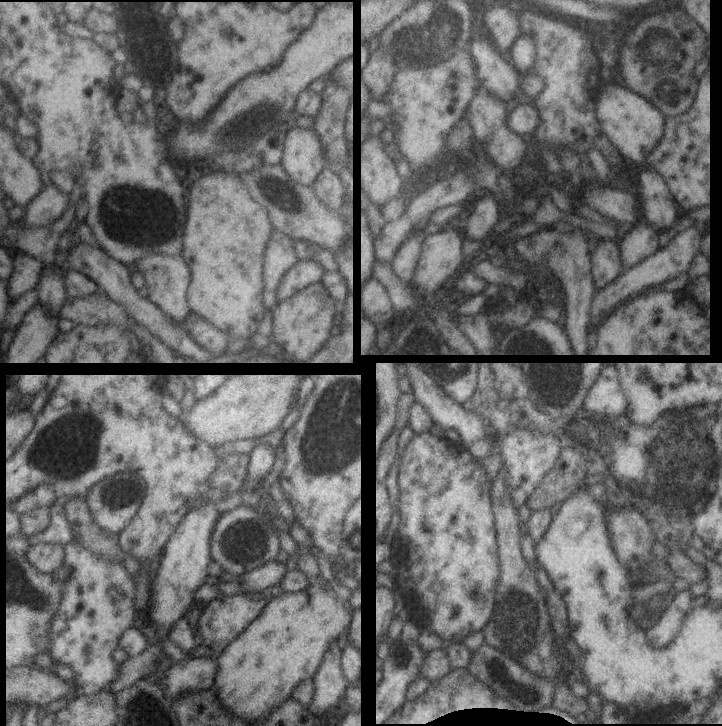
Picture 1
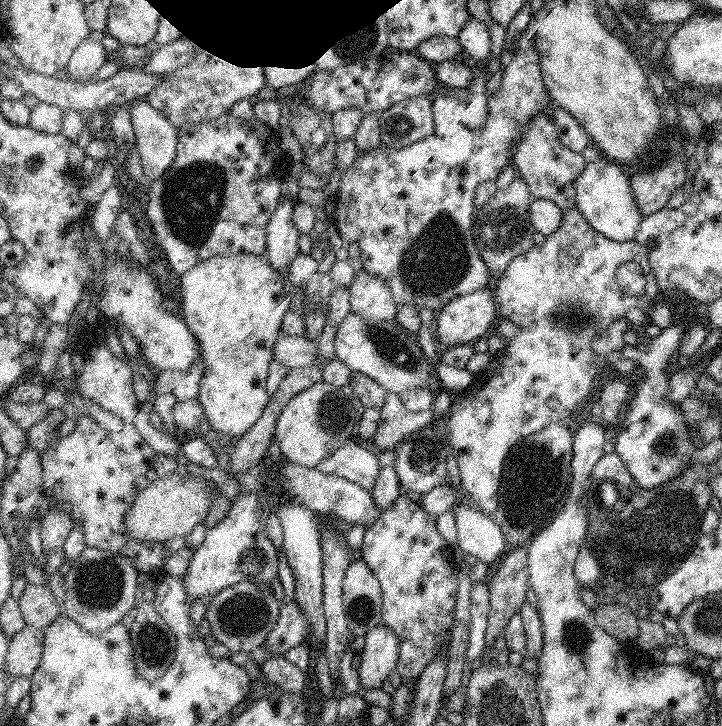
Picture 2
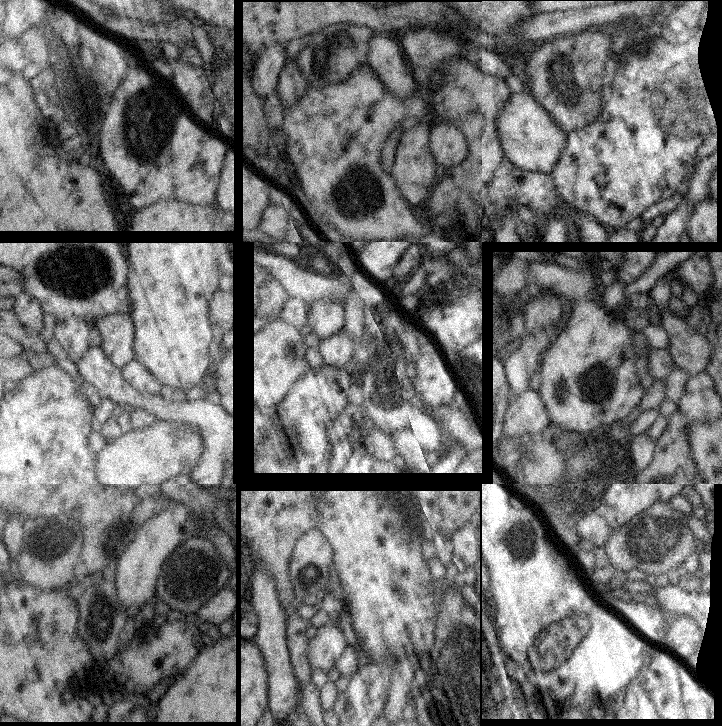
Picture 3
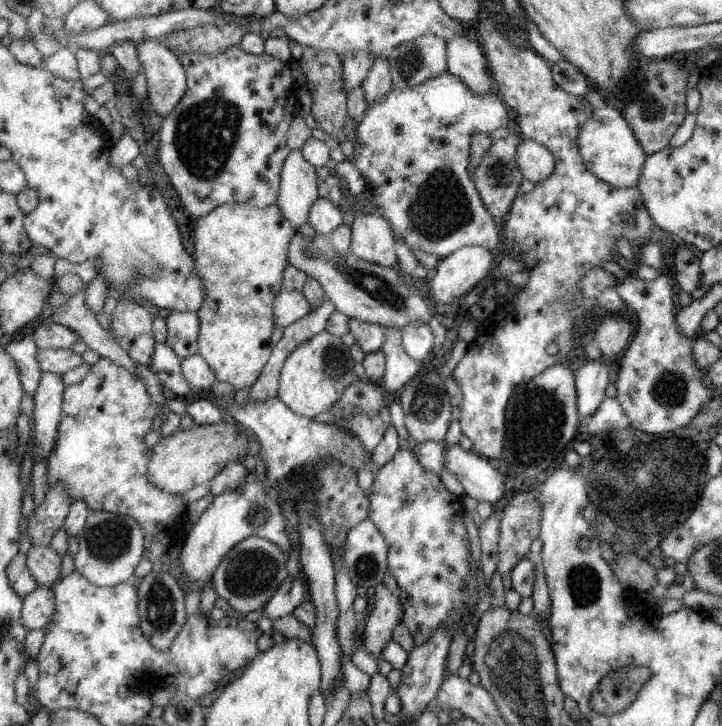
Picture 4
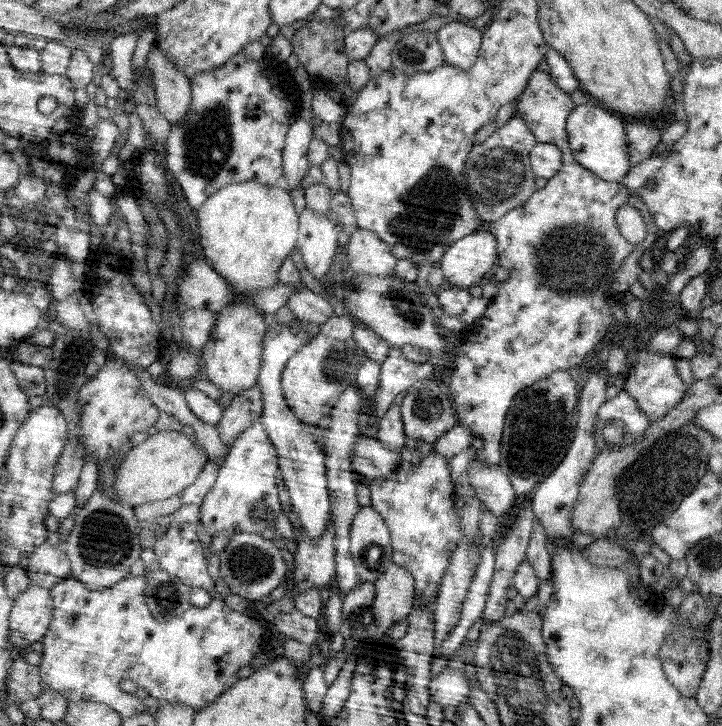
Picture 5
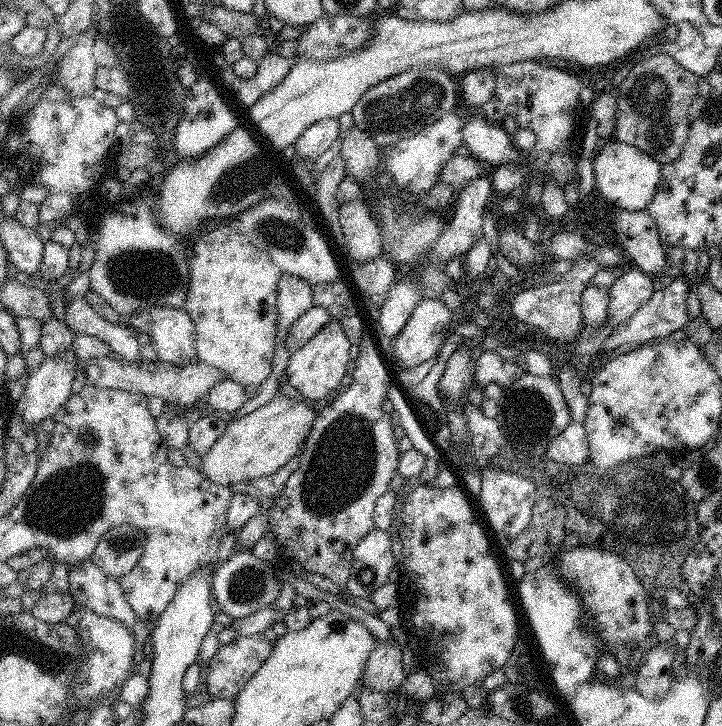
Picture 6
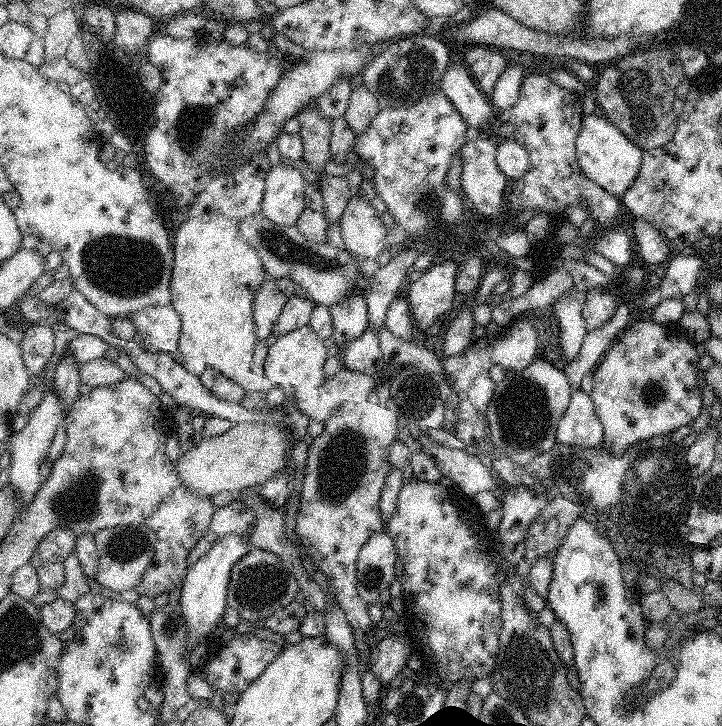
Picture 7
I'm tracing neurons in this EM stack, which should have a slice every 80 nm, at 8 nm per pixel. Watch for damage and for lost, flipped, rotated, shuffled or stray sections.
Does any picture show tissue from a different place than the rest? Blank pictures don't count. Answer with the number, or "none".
none

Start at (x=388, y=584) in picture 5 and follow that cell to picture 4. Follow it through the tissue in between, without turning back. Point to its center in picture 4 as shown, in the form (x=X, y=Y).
(x=379, y=632)

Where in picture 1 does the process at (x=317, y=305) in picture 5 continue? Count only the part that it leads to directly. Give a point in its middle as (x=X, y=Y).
(x=281, y=257)

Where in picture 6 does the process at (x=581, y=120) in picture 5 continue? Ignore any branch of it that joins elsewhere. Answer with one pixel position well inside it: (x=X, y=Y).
(x=627, y=177)

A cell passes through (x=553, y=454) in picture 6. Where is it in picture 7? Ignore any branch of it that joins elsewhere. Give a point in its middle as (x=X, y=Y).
(x=581, y=427)

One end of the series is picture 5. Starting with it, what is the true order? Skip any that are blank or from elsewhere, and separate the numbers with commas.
5, 2, 4, 3, 7, 1, 6

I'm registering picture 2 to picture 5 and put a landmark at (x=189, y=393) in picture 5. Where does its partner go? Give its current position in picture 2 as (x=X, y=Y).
(x=185, y=438)

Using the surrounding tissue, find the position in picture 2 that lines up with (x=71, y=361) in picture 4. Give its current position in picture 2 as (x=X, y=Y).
(x=52, y=419)

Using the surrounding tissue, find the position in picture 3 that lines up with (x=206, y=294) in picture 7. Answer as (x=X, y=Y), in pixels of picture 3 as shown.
(x=157, y=302)

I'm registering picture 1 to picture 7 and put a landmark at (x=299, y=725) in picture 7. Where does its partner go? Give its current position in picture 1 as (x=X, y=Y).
(x=279, y=678)

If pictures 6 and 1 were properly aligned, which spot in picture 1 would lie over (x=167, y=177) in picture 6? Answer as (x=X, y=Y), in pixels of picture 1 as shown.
(x=161, y=127)

